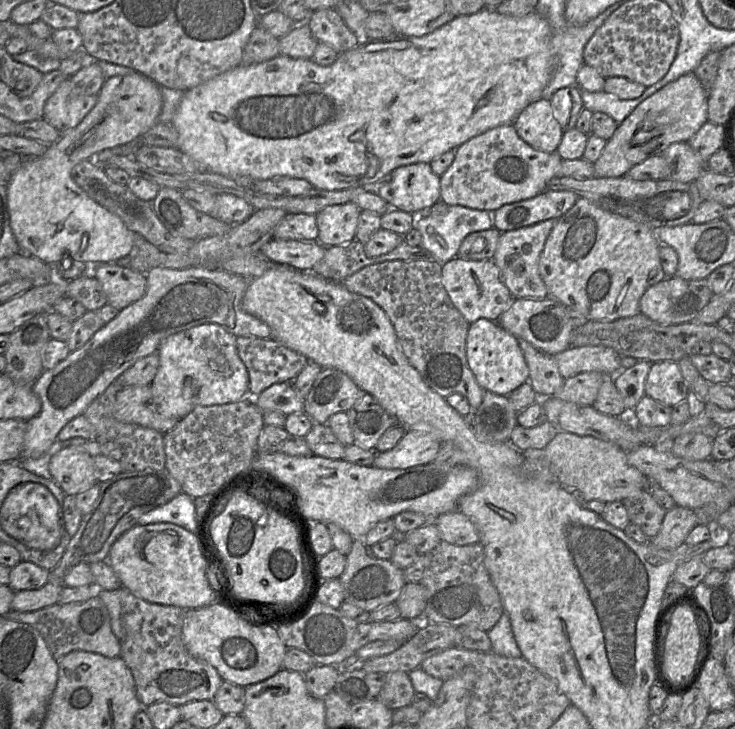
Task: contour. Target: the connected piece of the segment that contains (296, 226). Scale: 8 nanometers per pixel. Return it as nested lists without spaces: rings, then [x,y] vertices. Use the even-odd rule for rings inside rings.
[[[287,213],[275,228],[273,238],[317,241],[318,227],[315,214]]]

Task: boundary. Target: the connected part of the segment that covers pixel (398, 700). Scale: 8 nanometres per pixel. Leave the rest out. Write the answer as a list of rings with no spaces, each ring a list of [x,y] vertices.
[[[394,671],[385,675],[385,683],[377,699],[387,708],[396,710],[411,705],[415,690],[407,672]]]

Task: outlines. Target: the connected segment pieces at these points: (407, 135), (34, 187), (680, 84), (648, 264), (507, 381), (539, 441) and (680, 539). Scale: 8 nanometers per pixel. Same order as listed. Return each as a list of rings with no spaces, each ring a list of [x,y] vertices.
[[[483,8],[482,10],[471,14],[471,15],[461,15],[454,17],[448,23],[437,28],[433,32],[421,36],[394,36],[390,39],[361,39],[359,44],[353,48],[339,53],[336,60],[328,66],[321,66],[315,63],[312,59],[304,58],[292,58],[282,54],[275,56],[274,58],[248,66],[239,65],[221,75],[218,75],[192,89],[184,91],[184,95],[180,101],[180,104],[177,108],[177,111],[172,119],[172,125],[178,132],[178,139],[176,142],[176,148],[181,152],[191,156],[195,161],[197,161],[203,170],[214,172],[226,177],[235,177],[235,176],[249,176],[254,179],[271,179],[274,177],[292,177],[305,179],[308,181],[314,188],[323,189],[323,190],[343,190],[343,189],[354,189],[358,187],[363,187],[369,183],[377,183],[389,175],[393,170],[400,166],[415,164],[415,163],[430,163],[434,159],[441,156],[443,153],[453,150],[455,151],[461,144],[468,141],[469,139],[482,134],[483,132],[501,126],[507,123],[513,123],[518,114],[527,107],[530,103],[537,101],[542,98],[541,94],[547,84],[549,83],[552,73],[554,70],[554,57],[550,48],[551,40],[551,28],[548,21],[538,14],[536,11],[532,11],[522,17],[513,17],[508,15],[503,15],[498,13],[493,8]]]
[[[141,73],[106,79],[94,108],[74,128],[61,131],[58,140],[39,157],[25,158],[7,182],[9,223],[21,252],[54,265],[62,258],[71,258],[89,266],[118,262],[134,251],[132,233],[123,221],[93,200],[72,179],[72,169],[81,161],[93,159],[102,150],[113,149],[138,140],[158,121],[163,100],[159,85]]]
[[[694,72],[667,83],[642,101],[620,123],[607,141],[600,157],[593,163],[594,177],[621,177],[645,159],[661,154],[676,142],[687,142],[708,121],[708,92]]]
[[[585,197],[577,201],[557,219],[540,255],[539,270],[549,296],[567,308],[583,314],[589,321],[614,321],[639,312],[639,302],[645,291],[666,278],[655,232],[644,223],[608,212]]]
[[[480,318],[470,324],[466,356],[478,384],[486,391],[508,396],[529,381],[529,368],[517,337],[505,330],[497,321]]]
[[[548,420],[535,427],[518,424],[510,435],[510,443],[520,451],[544,449],[558,432],[559,429]]]
[[[675,506],[666,512],[658,534],[649,542],[661,549],[675,549],[685,542],[690,531],[698,525],[694,510]]]

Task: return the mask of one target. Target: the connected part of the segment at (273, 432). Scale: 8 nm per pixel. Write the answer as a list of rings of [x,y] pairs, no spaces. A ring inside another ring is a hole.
[[[264,425],[258,436],[260,454],[281,452],[290,456],[314,455],[304,437],[292,435],[283,427]]]

